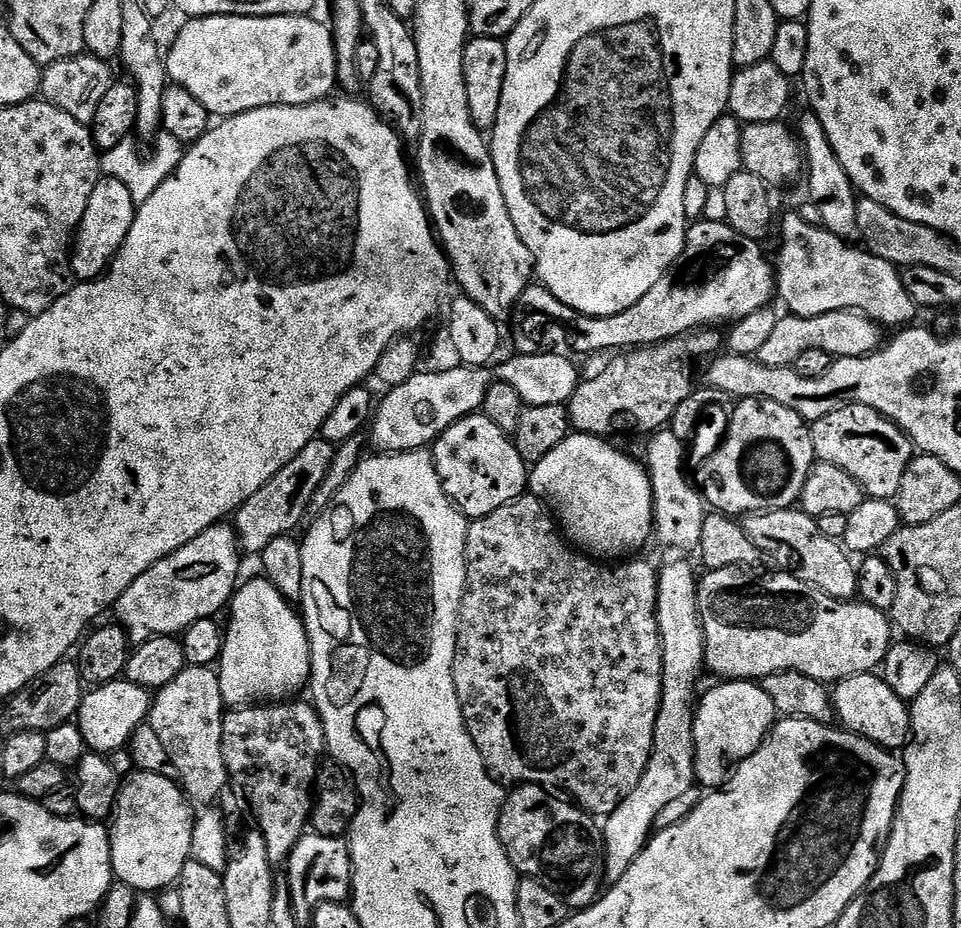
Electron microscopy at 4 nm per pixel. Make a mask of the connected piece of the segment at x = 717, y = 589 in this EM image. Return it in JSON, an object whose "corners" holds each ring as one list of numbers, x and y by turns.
{"corners":[[743,567,739,568,714,568,705,571,699,577,698,587,696,590,696,607,700,610,700,625,704,627,704,650,706,653,706,664,710,669,720,675,720,678,731,678,734,680,751,680,759,681,765,676,769,676,774,672,781,670,795,670,806,674,810,678,821,682,839,682,847,678,847,676,857,676,859,672,875,673,877,669,884,663,887,658,889,645,893,643,894,628,890,623,889,617,883,612,879,612,874,606,861,602,859,599,836,600,829,592,818,590,814,586,810,586,806,582,802,582,798,578,791,576,789,572,772,570,769,576,760,576,757,580,751,580,747,576]]}

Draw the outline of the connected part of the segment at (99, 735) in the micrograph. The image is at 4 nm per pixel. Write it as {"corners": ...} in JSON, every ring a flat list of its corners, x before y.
{"corners":[[117,678,85,691,84,699,80,702,78,720,82,725,80,733,85,745,93,752,111,754,116,748,125,747,136,729,145,723,149,716,149,689,131,684,127,678]]}

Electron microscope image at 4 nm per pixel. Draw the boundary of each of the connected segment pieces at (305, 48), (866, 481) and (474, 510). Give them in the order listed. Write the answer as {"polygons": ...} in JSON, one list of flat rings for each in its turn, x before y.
{"polygons":[[[273,14,271,16,197,16,187,21,188,25,176,36,172,49,168,52,168,64,166,60,166,76,171,83,178,88,190,90,198,102,208,111,209,117,227,118,237,116,243,112,249,112,255,108,273,108,275,104,286,106,302,106,313,104,316,100,327,100,338,88,338,63,336,61,335,42,333,40,333,29,327,23,319,24,304,14]],[[857,402,844,403,848,404,833,412,825,411,823,416,811,421,815,459,821,464,833,464,846,470,869,497,883,497,888,487,899,489,914,458,914,445,908,434,876,408]],[[473,414,454,422,436,439,431,453,446,495,465,516,472,520,488,516,498,506,509,504,511,500,525,495,528,487,529,465,525,464,522,454,518,454,513,437,503,432,488,416]]]}

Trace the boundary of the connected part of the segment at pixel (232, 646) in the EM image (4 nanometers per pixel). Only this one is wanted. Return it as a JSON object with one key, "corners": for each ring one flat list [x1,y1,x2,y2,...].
{"corners":[[267,578,259,579,245,579,230,601,232,613,218,661,220,689,228,706,287,701,295,692,305,691,312,675,312,644,301,613]]}

